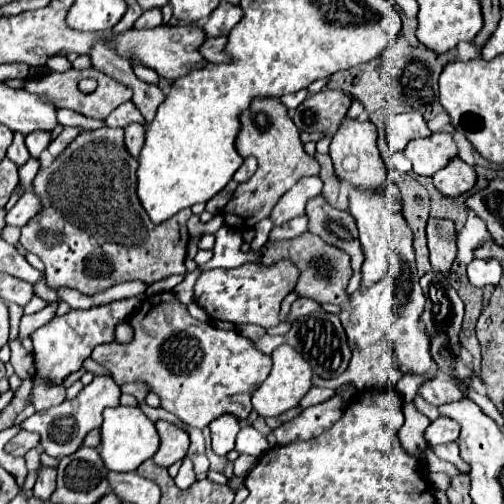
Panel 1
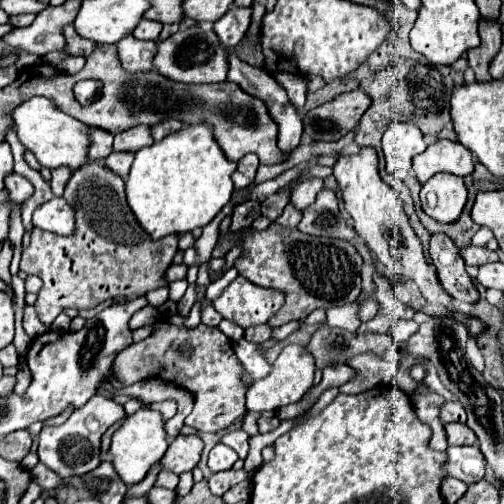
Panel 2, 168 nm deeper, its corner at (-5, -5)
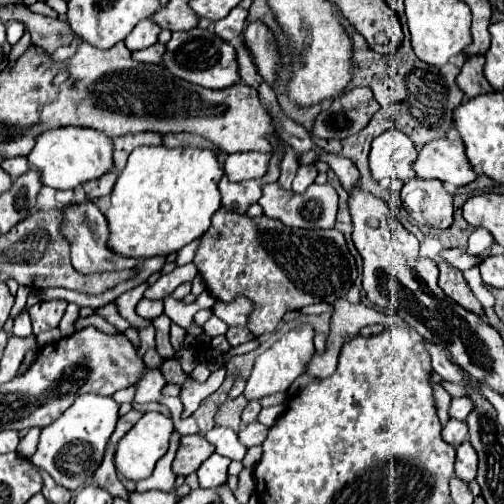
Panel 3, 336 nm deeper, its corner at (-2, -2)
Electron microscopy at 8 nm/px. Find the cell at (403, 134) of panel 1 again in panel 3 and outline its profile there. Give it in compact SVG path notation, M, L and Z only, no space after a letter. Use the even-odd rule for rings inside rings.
M389 129L375 137L375 141L371 143L369 169L375 181L399 179L407 183L409 179L415 177L415 171L411 167L415 159L417 151L413 141L405 133Z

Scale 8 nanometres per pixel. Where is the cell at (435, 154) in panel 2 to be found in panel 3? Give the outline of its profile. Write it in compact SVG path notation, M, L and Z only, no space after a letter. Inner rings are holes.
M447 137L427 143L419 153L413 169L421 179L449 181L455 187L465 187L477 177L465 157L463 141L451 141Z

